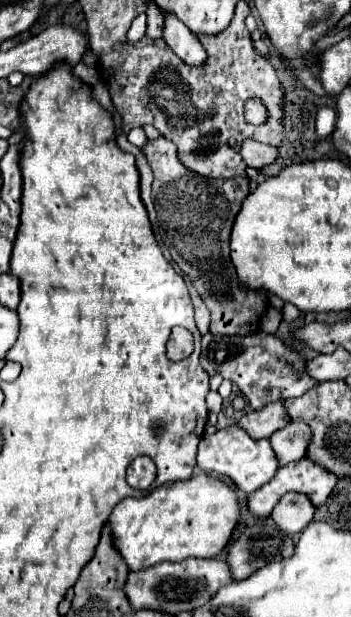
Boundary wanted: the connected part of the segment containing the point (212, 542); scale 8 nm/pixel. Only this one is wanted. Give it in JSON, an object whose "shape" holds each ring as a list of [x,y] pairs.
{"shape":[[[205,473],[153,489],[147,497],[123,499],[109,517],[113,545],[129,571],[139,571],[163,561],[185,561],[189,557],[213,559],[231,539],[239,521],[235,491]]]}

